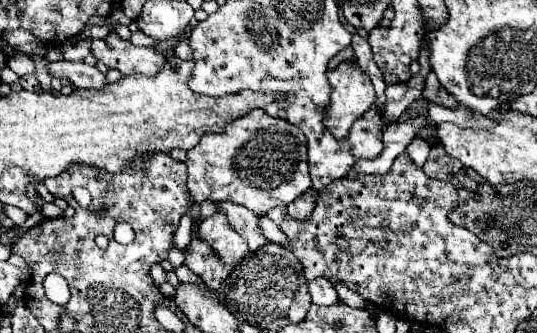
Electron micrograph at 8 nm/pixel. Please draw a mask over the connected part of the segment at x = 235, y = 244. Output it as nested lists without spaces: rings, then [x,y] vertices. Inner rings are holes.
[[[216,212],[210,218],[200,222],[198,236],[226,264],[240,262],[246,256],[246,252],[248,252],[248,246],[246,246],[244,238],[240,238],[240,234],[230,230],[230,224],[226,222],[226,216],[220,214],[220,212]]]

